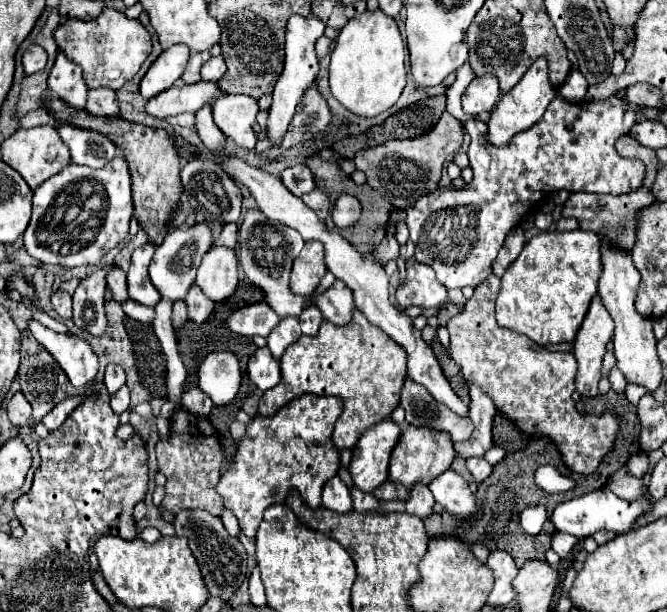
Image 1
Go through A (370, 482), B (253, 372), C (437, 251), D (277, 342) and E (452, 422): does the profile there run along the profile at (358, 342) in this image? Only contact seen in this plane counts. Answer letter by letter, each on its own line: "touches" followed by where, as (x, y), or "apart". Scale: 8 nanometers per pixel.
A: touches (369, 427)
B: touches (278, 382)
C: apart
D: touches (288, 346)
E: touches (402, 390)

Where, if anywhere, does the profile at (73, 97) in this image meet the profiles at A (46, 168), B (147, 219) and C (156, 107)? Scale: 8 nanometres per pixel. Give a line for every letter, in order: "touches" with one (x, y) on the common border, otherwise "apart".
A: apart
B: touches (67, 104)
C: apart

